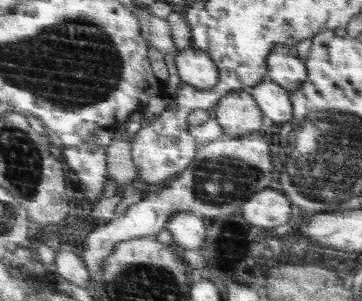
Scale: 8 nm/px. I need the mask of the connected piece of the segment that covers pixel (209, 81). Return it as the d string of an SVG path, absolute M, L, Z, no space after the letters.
M191 46L174 57L178 75L184 84L197 90L212 90L219 83L219 68L207 52Z

